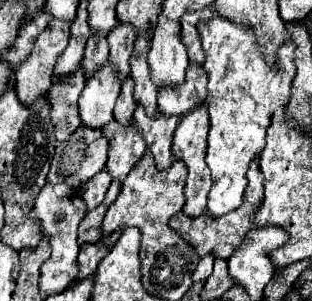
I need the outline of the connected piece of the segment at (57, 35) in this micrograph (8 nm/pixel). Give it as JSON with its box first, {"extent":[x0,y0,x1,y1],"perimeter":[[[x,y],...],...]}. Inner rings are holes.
{"extent":[16,21,70,103],"perimeter":[[[50,21],[48,27],[34,41],[32,53],[18,65],[16,91],[22,103],[32,103],[38,95],[50,91],[54,77],[54,63],[66,49],[70,39],[70,21]]]}

